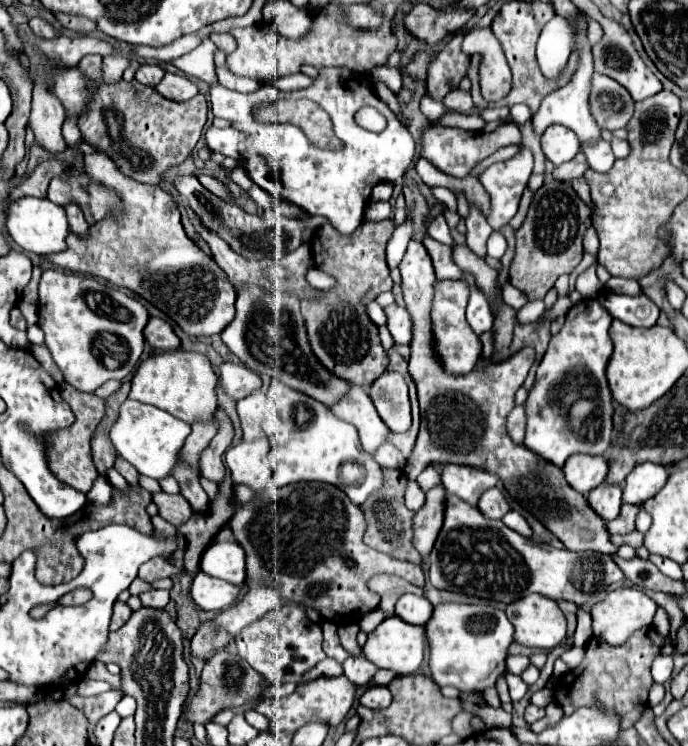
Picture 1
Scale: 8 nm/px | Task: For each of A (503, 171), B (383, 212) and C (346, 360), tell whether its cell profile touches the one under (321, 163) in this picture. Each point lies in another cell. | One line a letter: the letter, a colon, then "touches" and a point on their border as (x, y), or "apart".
A: apart
B: touches (364, 210)
C: touches (344, 233)

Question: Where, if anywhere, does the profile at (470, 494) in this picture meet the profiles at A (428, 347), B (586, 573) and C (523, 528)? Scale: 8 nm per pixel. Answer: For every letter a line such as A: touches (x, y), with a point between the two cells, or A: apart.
A: touches (472, 468)
B: touches (461, 499)
C: apart

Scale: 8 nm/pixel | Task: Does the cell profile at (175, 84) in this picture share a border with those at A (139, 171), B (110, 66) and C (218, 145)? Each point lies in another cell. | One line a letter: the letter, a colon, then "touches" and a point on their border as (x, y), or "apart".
A: touches (171, 99)
B: apart
C: apart

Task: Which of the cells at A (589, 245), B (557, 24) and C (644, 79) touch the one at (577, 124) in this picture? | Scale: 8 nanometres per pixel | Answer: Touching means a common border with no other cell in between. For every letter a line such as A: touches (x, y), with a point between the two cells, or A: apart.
A: apart
B: touches (572, 35)
C: touches (592, 59)

